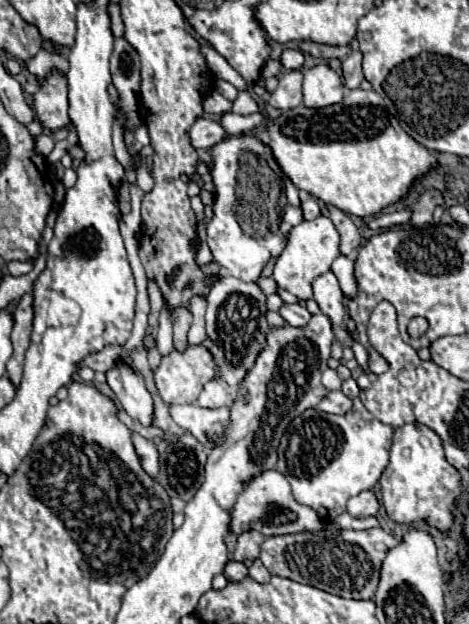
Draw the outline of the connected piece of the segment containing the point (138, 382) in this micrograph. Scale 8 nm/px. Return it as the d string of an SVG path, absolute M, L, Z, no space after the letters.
M118 363L106 373L106 381L130 417L140 421L144 427L154 423L154 401L138 373L134 373L124 363Z

